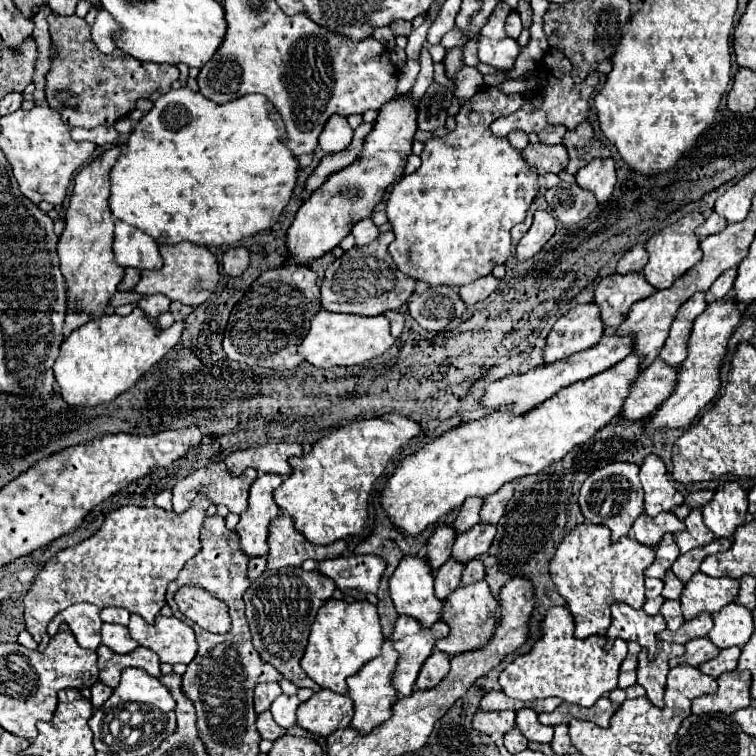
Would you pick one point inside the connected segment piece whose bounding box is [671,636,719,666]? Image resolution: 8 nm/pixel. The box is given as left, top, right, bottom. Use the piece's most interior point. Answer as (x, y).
(699, 650)

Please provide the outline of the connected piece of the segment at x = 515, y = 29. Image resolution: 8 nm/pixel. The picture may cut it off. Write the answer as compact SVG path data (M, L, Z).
M513 10L509 16L507 16L507 22L505 22L505 32L507 32L507 36L511 36L511 38L517 38L519 36L519 32L521 32L521 20L519 20L519 14Z

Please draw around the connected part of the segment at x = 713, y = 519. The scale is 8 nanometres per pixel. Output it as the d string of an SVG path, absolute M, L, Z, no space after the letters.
M719 482L711 502L701 508L703 510L703 522L705 526L717 536L717 538L731 538L735 528L747 520L747 492L737 482Z

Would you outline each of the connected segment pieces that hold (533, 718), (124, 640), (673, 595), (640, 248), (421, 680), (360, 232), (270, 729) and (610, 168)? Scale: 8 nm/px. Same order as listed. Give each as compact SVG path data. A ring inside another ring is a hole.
M523 708L517 712L517 728L523 732L523 736L531 742L547 744L553 738L553 726L543 726L537 720L537 712L531 708Z
M103 624L101 628L101 640L107 648L111 648L113 652L119 654L127 654L133 652L139 644L129 636L129 630L121 624Z
M667 570L665 578L665 588L663 588L663 598L671 598L671 600L679 600L681 590L683 590L683 582L679 582L679 578L675 578L673 570Z
M643 244L633 246L623 254L623 258L617 264L617 274L629 274L629 272L641 272L647 264L647 252Z
M433 650L433 654L423 662L423 668L419 672L415 686L421 690L437 686L441 678L447 676L447 672L449 672L449 656L439 650Z
M367 218L367 220L357 222L357 224L353 226L351 234L355 236L355 244L357 244L357 246L367 246L369 242L373 242L373 240L379 236L379 230L377 230L377 226L373 224L373 220Z
M265 710L265 712L257 714L257 722L255 722L255 726L257 726L257 730L259 730L261 738L267 738L267 740L277 740L279 736L283 736L283 734L285 734L285 730L283 730L279 724L275 724L275 722L273 722L273 718L271 718L271 712L269 712L269 710Z
M611 158L593 160L577 172L577 184L593 192L597 202L603 204L615 190L615 166Z

